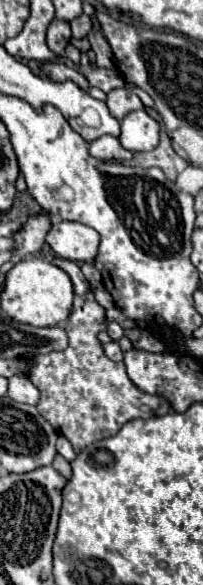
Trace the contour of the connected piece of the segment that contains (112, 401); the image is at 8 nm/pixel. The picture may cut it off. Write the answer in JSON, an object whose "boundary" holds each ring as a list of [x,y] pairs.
{"boundary":[[[87,297],[81,307],[71,311],[65,323],[69,347],[63,353],[29,357],[35,363],[35,367],[29,371],[29,379],[41,391],[37,411],[51,423],[55,431],[71,441],[75,453],[93,441],[115,435],[127,421],[159,417],[171,411],[171,405],[163,395],[149,395],[141,391],[127,377],[123,363],[115,363],[105,357],[97,339],[97,333],[105,327],[105,309],[93,297]]]}

